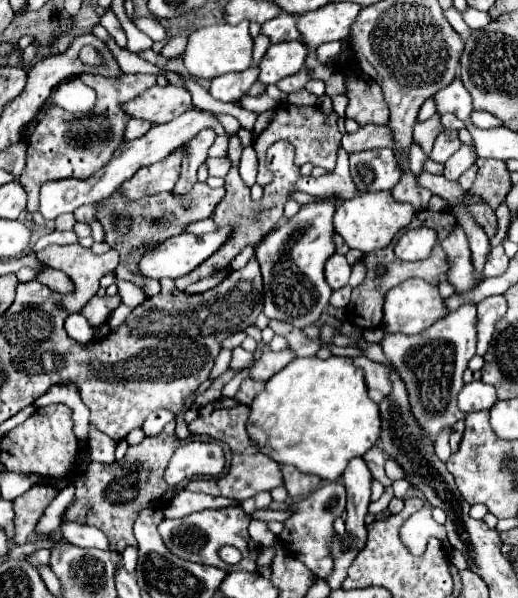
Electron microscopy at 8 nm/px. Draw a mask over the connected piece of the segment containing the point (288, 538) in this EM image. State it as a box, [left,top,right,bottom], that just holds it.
[279,483,345,579]

